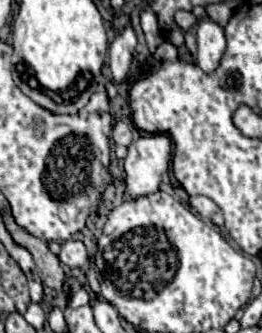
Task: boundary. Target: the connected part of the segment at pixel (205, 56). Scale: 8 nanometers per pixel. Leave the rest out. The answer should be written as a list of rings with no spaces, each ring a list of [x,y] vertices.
[[[209,18],[201,20],[199,26],[197,26],[197,44],[199,44],[197,66],[203,72],[209,74],[219,66],[221,56],[225,52],[225,32],[223,32],[223,28]]]

